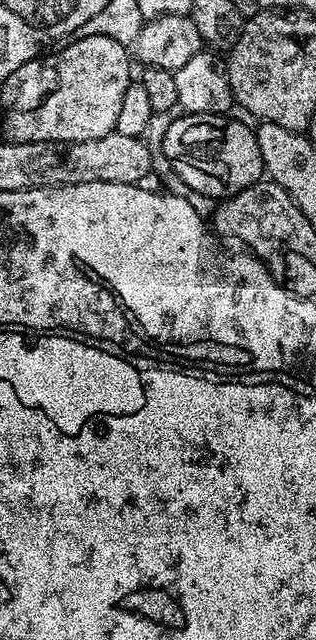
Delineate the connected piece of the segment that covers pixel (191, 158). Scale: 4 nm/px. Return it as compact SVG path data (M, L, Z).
M181 114L178 117L178 120L170 122L169 129L161 140L161 152L173 163L178 178L187 187L194 188L205 196L228 198L262 179L263 165L259 154L259 142L256 131L252 127L248 128L241 120L228 120L230 117L225 114L220 116Z

